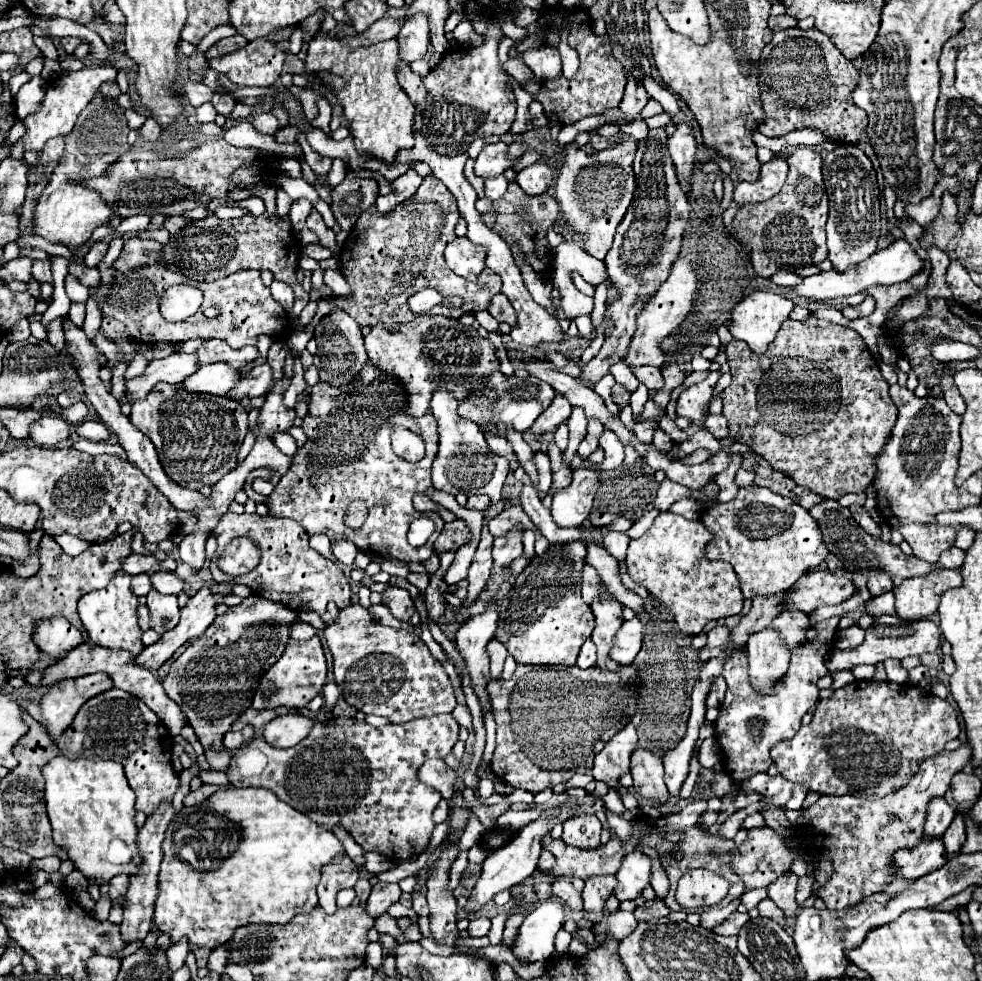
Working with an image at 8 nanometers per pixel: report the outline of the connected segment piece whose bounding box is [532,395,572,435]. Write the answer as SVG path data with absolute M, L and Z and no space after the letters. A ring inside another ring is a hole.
M556 395L552 405L536 419L536 423L532 425L532 433L534 435L544 435L544 433L550 433L552 429L556 429L562 421L566 421L572 413L572 405L562 397L562 395Z

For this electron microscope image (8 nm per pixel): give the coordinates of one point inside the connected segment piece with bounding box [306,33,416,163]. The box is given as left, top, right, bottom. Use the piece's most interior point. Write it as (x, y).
(380, 116)

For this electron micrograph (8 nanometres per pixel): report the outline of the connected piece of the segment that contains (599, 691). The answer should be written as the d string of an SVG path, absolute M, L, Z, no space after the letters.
M518 665L512 679L500 681L492 679L488 683L488 695L494 705L496 717L496 751L492 757L492 771L504 783L526 789L530 793L540 793L546 787L568 781L576 771L590 775L592 761L596 753L628 723L636 713L638 703L638 675L632 665L624 665L618 671L600 671L598 667L538 667L538 665Z

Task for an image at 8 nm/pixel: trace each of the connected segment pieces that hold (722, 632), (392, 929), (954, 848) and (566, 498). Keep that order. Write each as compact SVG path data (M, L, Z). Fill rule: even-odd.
M716 625L710 633L708 633L708 643L704 649L700 649L698 659L700 661L708 661L712 657L716 657L716 653L720 653L720 649L724 649L724 645L728 645L728 633L732 633L730 627L726 625Z
M382 913L382 915L376 919L374 929L376 929L378 933L386 933L386 935L392 935L392 937L402 935L402 931L400 931L400 929L398 929L398 925L396 925L396 919L394 919L394 917L390 917L388 913Z
M960 813L954 817L948 831L942 835L942 841L944 841L948 855L956 855L960 851L960 847L964 845L964 841L966 841L966 837L964 837L964 817L960 817Z
M574 467L572 473L574 473L572 485L568 489L556 493L552 499L552 517L560 527L580 527L584 523L584 519L588 517L588 513L592 511L592 501L600 487L600 473L596 469Z

